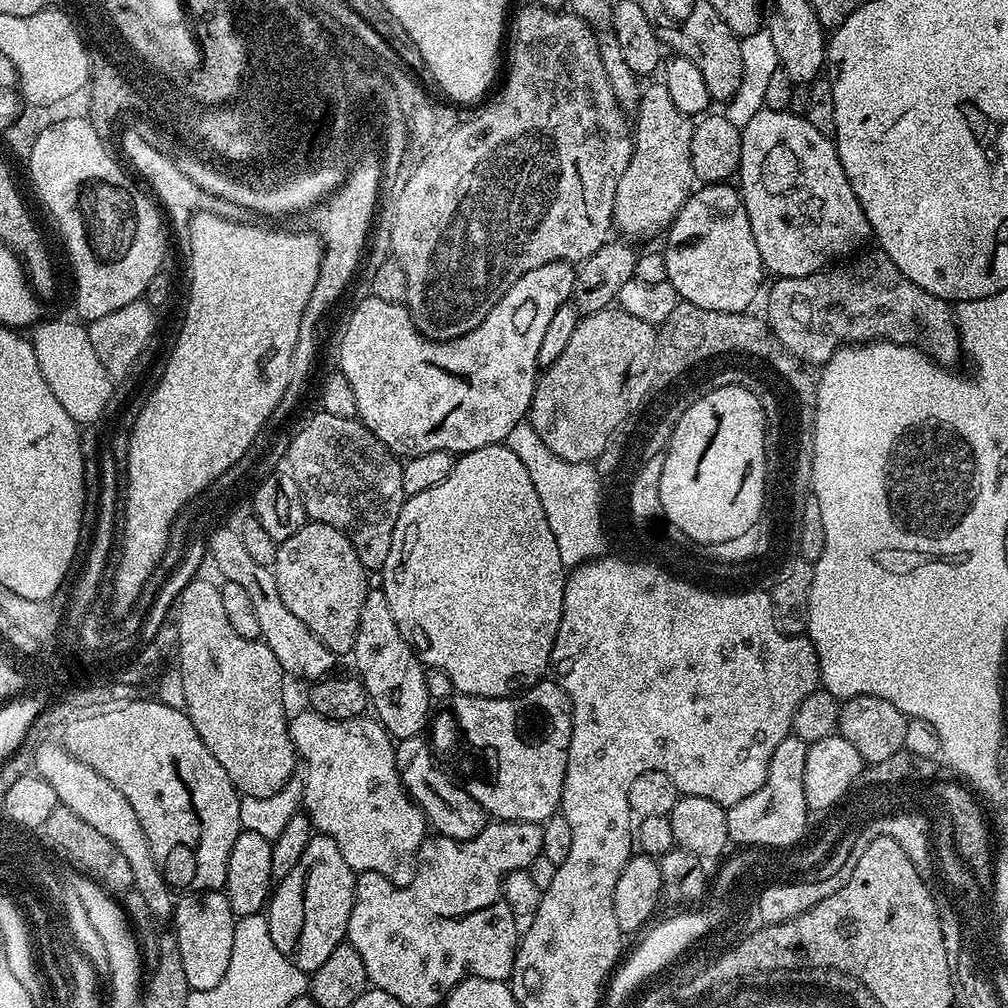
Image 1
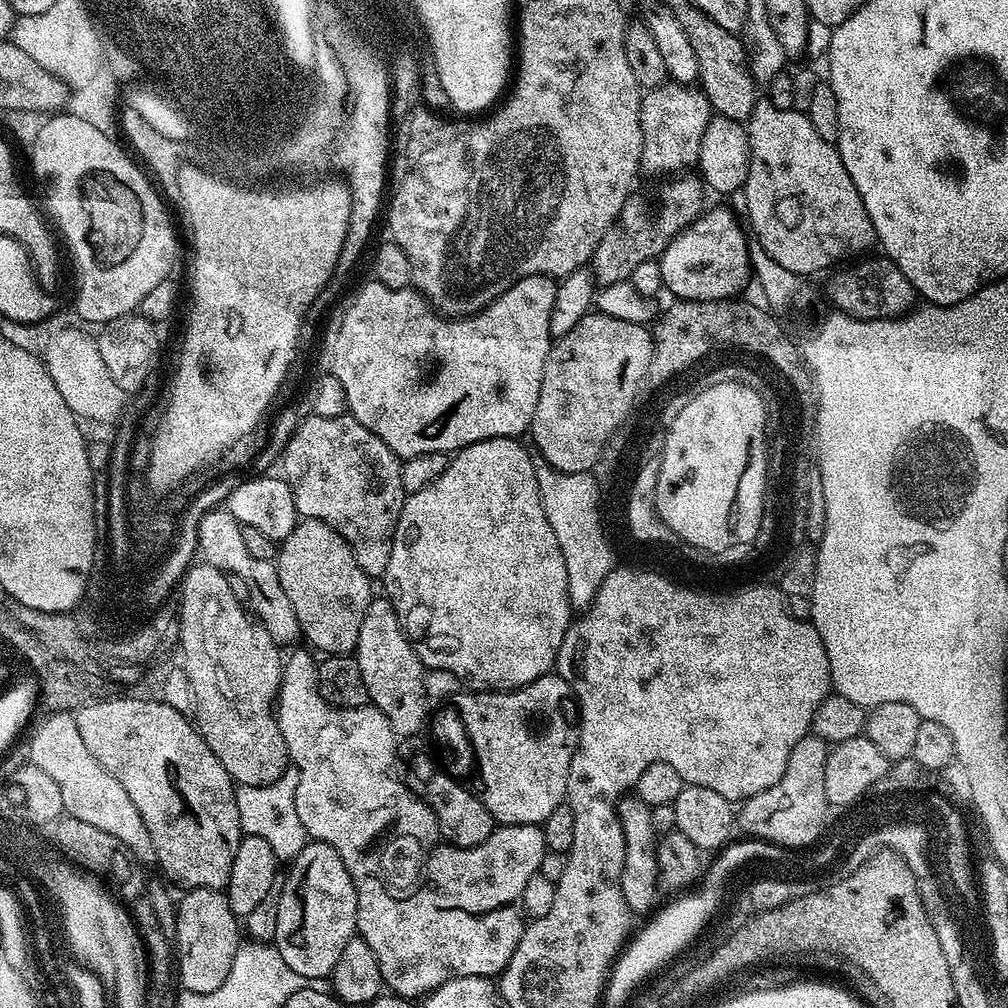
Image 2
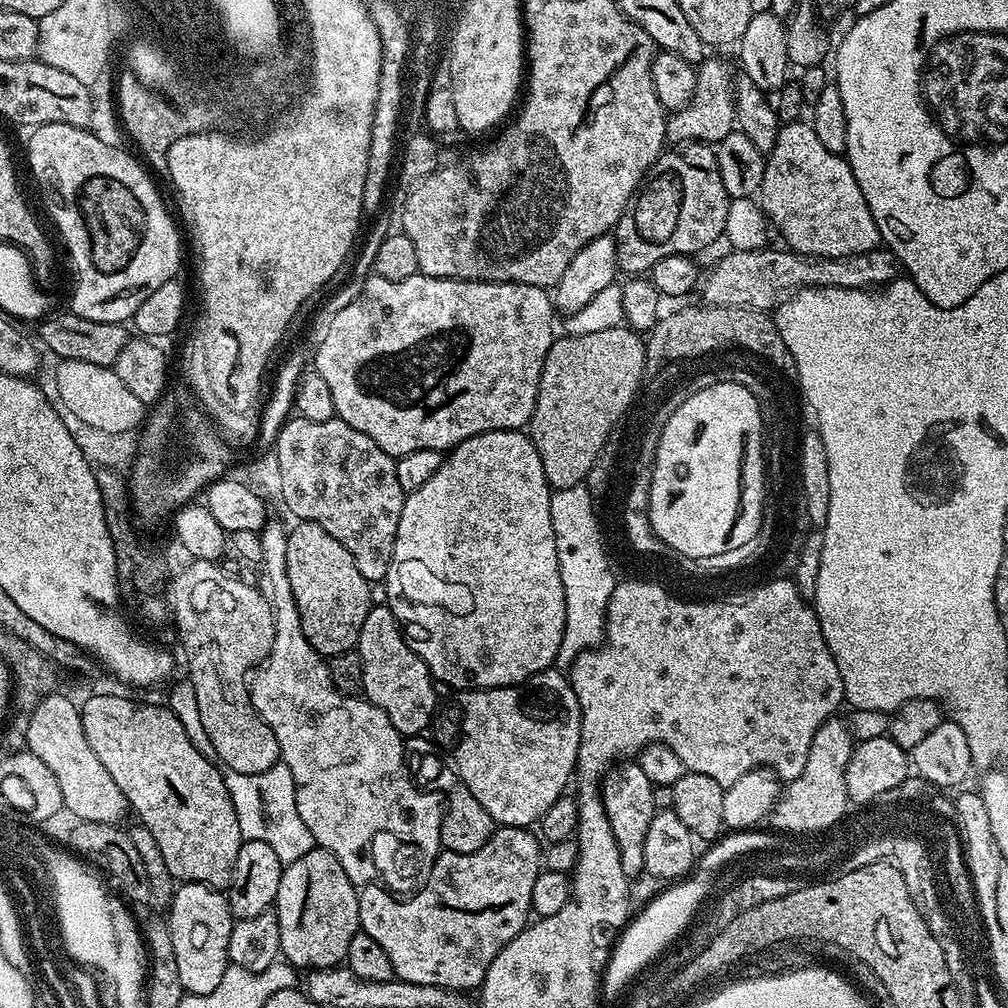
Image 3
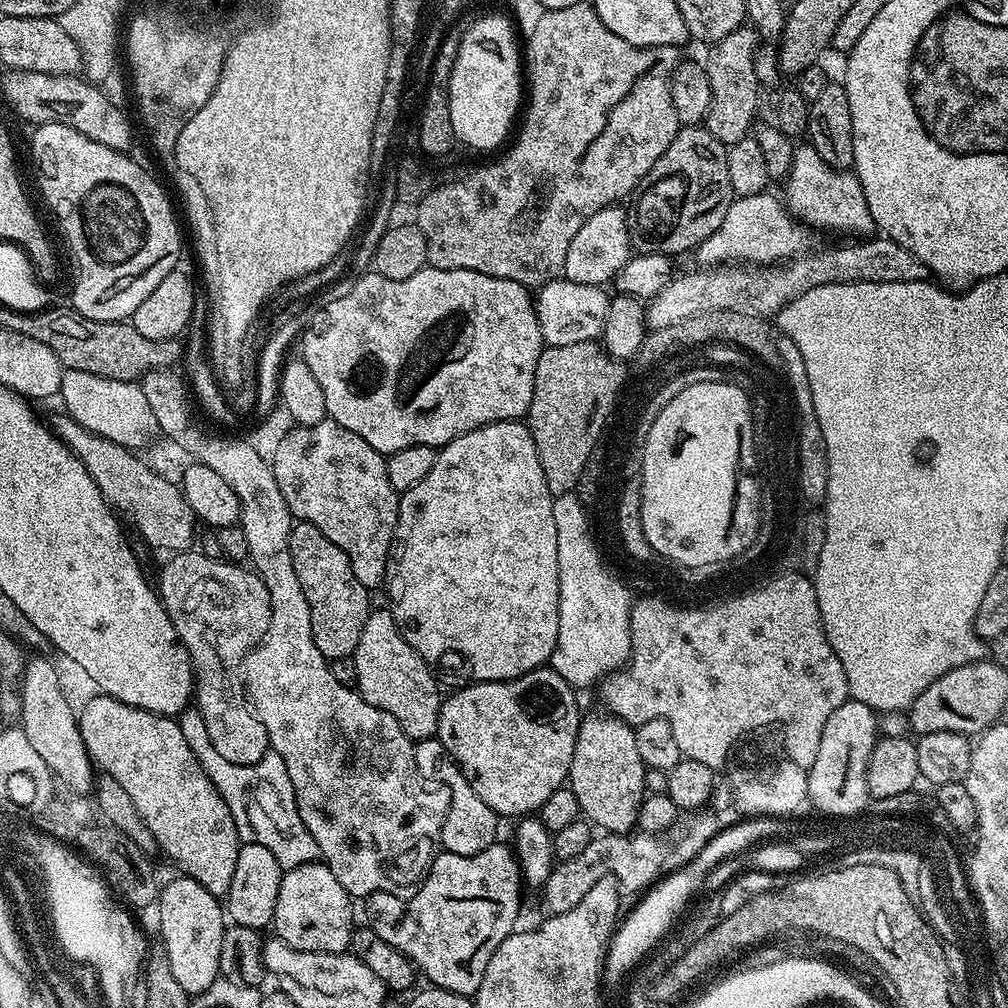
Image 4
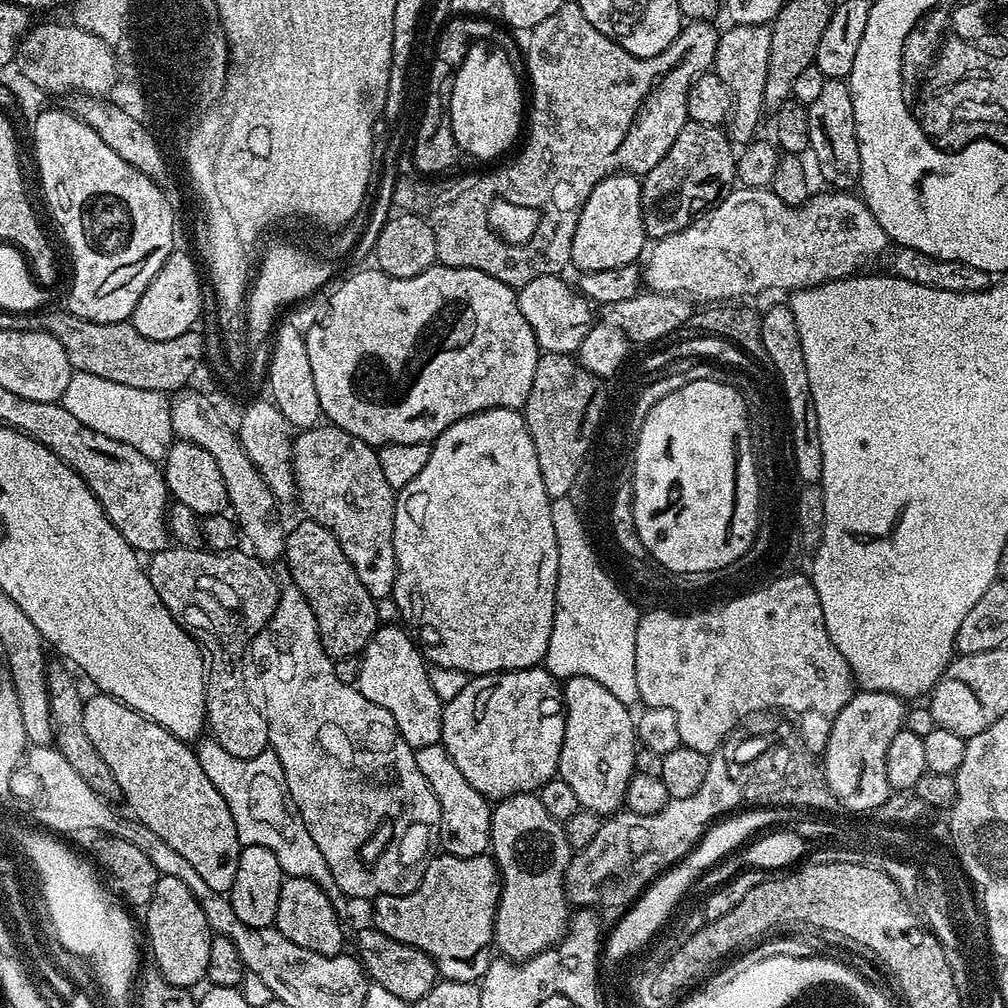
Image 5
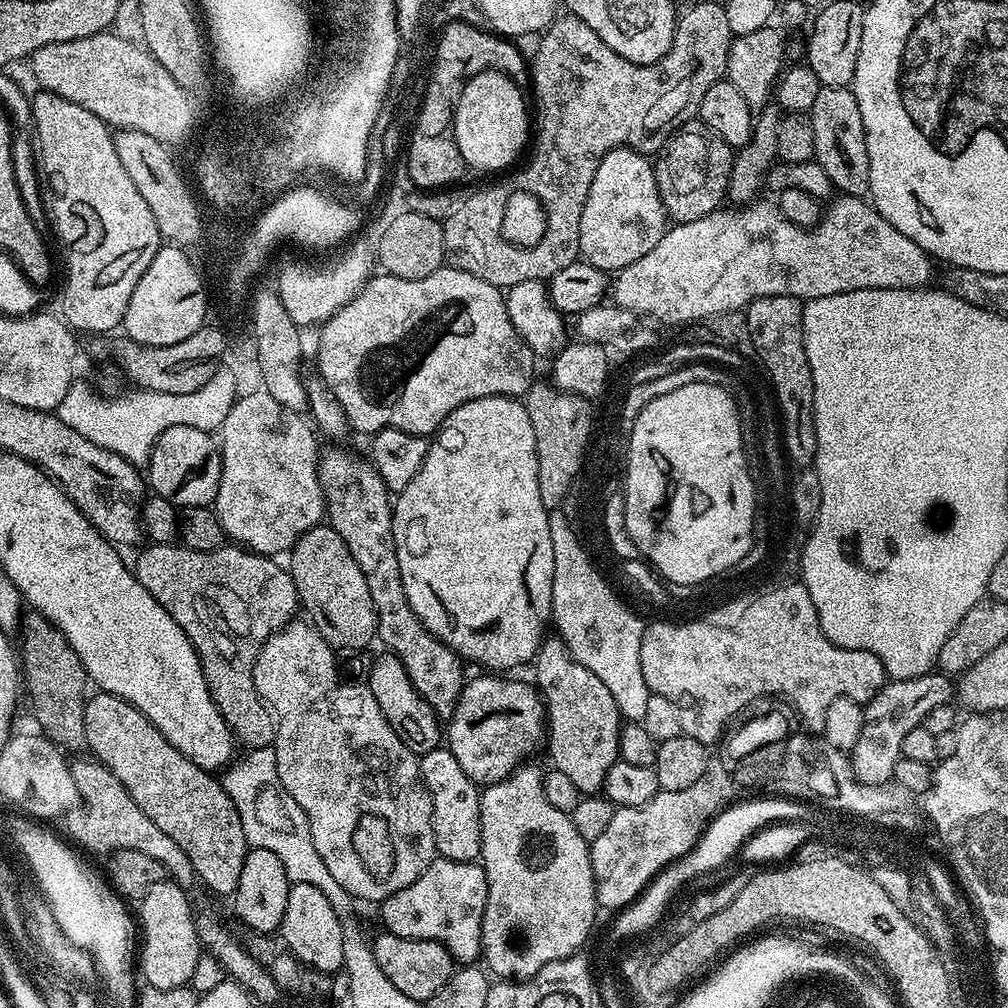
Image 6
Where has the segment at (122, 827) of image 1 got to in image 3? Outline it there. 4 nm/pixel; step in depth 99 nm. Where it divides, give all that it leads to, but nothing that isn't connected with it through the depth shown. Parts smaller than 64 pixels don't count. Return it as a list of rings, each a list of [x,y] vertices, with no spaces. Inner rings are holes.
[[[53,694],[38,702],[34,714],[26,720],[26,748],[50,766],[54,778],[58,778],[64,807],[71,815],[86,822],[115,825],[121,823],[124,815],[129,815],[129,802],[122,790],[118,790],[118,782],[110,778],[106,766],[98,762],[98,754],[90,750],[90,742],[86,742],[82,730],[80,708],[70,697]]]

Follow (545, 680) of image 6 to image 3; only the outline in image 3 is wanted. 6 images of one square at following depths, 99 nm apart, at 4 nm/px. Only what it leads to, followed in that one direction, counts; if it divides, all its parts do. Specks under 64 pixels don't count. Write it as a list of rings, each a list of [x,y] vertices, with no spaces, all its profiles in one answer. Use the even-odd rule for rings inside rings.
[[[620,762],[609,768],[600,785],[600,797],[606,810],[606,818],[610,818],[610,830],[614,830],[614,842],[618,842],[618,854],[622,858],[622,870],[630,878],[636,878],[644,872],[644,843],[646,842],[646,833],[650,831],[650,822],[656,817],[657,810],[654,806],[653,792],[654,785],[646,774],[642,774],[639,763]]]

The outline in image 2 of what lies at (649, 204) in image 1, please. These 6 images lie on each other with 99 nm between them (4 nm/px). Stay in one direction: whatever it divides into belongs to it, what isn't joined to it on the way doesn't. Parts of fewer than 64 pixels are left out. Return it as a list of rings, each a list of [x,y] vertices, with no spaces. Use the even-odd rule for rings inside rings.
[[[675,82],[663,88],[650,88],[644,97],[644,157],[640,167],[652,178],[668,178],[683,173],[697,163],[702,150],[702,136],[713,118],[713,110],[706,94],[699,87]]]

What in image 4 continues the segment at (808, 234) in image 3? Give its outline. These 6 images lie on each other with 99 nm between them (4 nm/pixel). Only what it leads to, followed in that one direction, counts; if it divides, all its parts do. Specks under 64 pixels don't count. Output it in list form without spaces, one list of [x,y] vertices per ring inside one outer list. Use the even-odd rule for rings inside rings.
[[[810,144],[796,148],[791,174],[784,182],[784,187],[785,207],[807,227],[848,232],[858,238],[867,237],[875,231],[873,215],[866,205],[865,192],[855,173],[830,167],[818,157],[818,152]]]

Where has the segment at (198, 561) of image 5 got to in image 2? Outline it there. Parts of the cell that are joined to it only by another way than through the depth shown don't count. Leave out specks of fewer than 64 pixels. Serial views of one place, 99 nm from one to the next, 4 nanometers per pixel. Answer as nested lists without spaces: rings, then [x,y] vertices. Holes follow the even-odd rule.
[[[200,562],[197,565],[197,568],[192,566],[185,571],[178,588],[178,652],[184,655],[182,667],[192,691],[194,713],[196,712],[194,723],[200,737],[206,742],[206,746],[210,746],[232,781],[240,786],[266,786],[277,780],[290,766],[286,742],[274,715],[274,699],[280,691],[281,649],[273,643],[268,631],[249,615],[245,605],[236,601],[236,596],[228,585],[229,577],[217,568],[211,568],[209,564]]]

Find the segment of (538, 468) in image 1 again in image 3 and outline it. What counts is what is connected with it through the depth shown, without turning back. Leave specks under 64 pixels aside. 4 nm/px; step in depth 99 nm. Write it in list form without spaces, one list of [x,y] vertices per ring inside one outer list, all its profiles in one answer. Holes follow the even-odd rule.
[[[575,484],[569,488],[555,489],[550,498],[550,522],[554,522],[554,546],[558,546],[558,570],[562,574],[562,590],[566,594],[566,626],[562,634],[562,646],[558,646],[558,654],[556,655],[556,664],[560,666],[571,665],[580,654],[587,652],[589,648],[598,648],[605,643],[604,627],[606,626],[606,614],[608,613],[608,603],[612,600],[610,594],[613,592],[611,583],[612,576],[608,576],[608,568],[604,568],[604,556],[600,556],[600,540],[596,540],[596,524],[592,524],[592,517],[597,515],[597,505],[594,503],[592,496],[584,484]]]

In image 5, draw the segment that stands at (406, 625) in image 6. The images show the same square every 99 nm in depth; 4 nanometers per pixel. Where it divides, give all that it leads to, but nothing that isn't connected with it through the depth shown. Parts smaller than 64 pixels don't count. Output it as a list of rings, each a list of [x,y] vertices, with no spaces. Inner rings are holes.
[[[331,422],[303,429],[292,442],[296,496],[304,507],[303,515],[324,524],[336,535],[362,586],[366,586],[373,600],[383,602],[391,597],[392,584],[396,581],[392,539],[398,492],[386,482],[376,454],[373,445],[354,438],[354,434]]]

